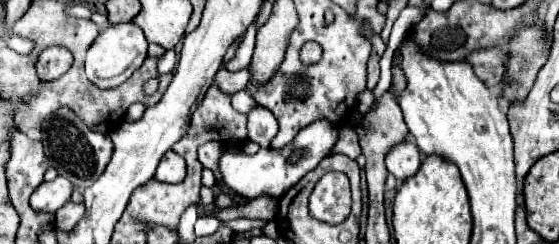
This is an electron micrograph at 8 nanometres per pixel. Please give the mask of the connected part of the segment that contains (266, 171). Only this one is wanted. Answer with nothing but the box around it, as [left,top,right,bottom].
[219,119,339,201]

